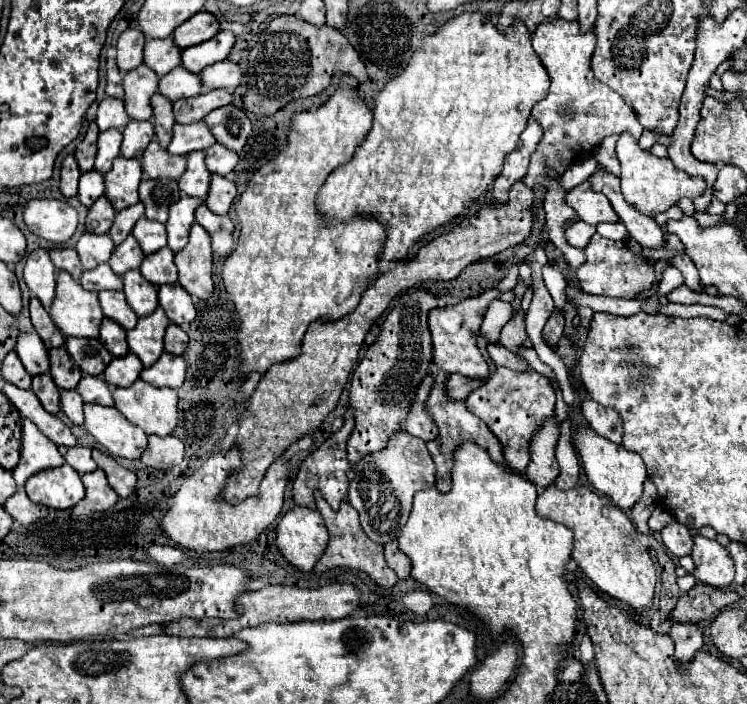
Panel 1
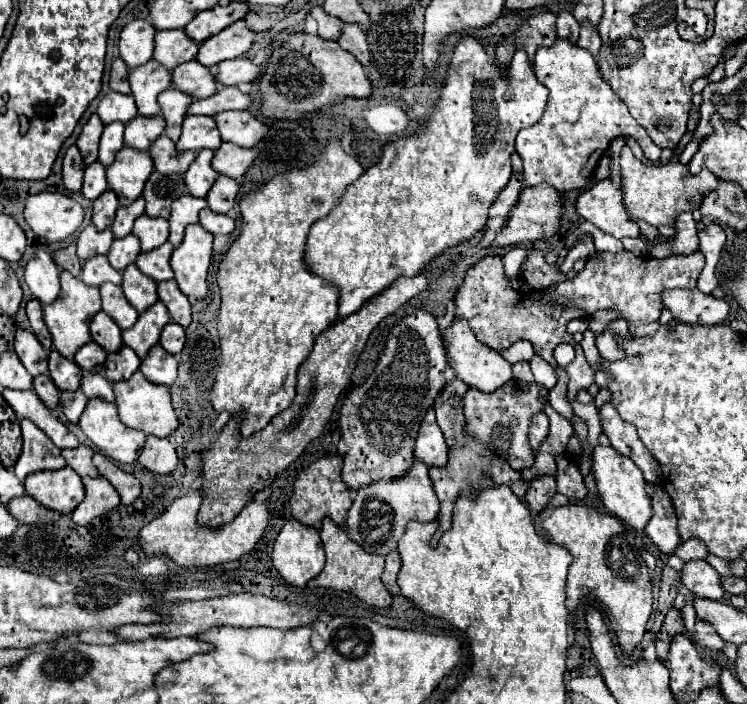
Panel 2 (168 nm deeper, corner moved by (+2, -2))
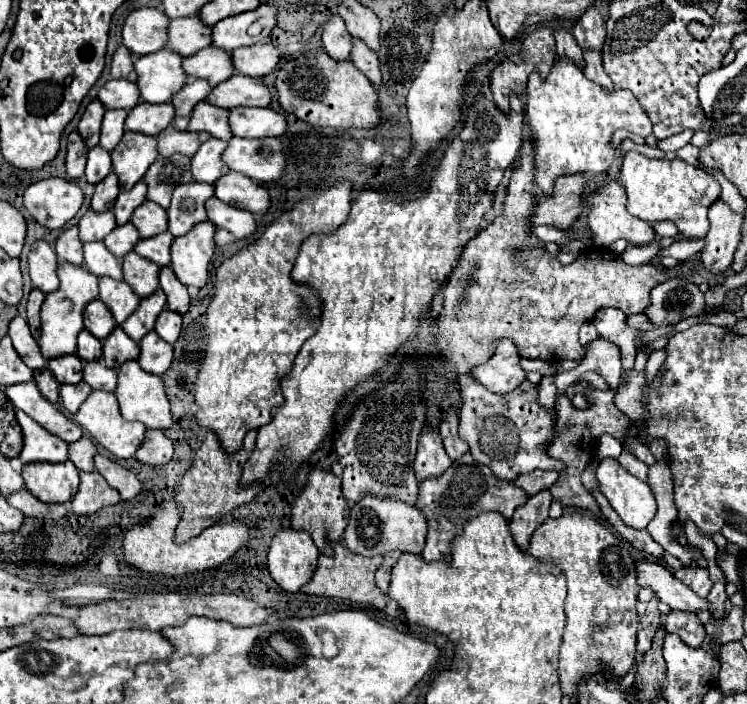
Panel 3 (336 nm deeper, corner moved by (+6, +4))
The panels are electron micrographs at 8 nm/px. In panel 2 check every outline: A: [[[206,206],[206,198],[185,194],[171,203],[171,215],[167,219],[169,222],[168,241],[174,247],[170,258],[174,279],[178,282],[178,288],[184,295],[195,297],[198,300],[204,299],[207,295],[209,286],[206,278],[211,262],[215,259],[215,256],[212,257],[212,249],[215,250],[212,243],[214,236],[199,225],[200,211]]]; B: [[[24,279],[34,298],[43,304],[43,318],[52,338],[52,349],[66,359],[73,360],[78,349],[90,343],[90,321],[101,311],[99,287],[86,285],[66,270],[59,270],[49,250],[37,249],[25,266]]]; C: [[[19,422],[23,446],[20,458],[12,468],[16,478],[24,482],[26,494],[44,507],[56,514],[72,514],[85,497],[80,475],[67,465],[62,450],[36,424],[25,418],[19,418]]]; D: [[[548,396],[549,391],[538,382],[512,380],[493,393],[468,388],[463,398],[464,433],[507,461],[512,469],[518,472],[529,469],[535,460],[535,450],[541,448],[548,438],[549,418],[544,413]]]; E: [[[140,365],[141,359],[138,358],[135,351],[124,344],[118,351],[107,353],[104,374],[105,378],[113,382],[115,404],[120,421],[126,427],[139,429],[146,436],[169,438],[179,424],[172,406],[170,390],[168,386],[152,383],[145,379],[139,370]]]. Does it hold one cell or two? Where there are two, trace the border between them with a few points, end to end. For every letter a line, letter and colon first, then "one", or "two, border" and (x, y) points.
A: two, border (198, 224), (191, 223), (184, 230), (182, 240), (174, 248)
B: two, border (61, 270), (58, 276), (60, 289), (57, 297), (43, 305)
C: two, border (66, 465), (57, 469), (37, 470), (32, 472), (24, 481)
D: two, border (543, 410), (536, 412), (531, 417), (527, 430), (529, 445), (535, 449)
E: two, border (139, 370), (136, 370), (128, 378), (113, 382)

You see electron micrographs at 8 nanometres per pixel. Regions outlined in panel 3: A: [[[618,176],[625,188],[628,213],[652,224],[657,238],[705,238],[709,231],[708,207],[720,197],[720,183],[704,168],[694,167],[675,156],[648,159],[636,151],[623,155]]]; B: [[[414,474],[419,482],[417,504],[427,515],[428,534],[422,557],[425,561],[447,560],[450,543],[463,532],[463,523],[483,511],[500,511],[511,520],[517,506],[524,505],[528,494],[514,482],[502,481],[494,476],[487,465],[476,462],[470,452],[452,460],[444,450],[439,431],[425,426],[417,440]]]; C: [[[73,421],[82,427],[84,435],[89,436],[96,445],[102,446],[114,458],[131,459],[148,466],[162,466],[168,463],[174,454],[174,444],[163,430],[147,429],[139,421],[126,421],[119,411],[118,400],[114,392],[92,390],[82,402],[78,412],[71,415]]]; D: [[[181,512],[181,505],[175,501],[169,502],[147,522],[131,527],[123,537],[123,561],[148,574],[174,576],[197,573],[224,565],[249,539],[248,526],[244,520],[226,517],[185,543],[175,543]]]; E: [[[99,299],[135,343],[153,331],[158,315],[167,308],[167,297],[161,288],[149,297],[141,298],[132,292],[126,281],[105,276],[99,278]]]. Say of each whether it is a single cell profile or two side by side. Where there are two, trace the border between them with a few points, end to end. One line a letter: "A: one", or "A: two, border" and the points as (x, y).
A: two, border (652, 224), (659, 220), (670, 220), (675, 225), (680, 236)
B: two, border (453, 460), (443, 473), (437, 476), (425, 477), (419, 482)
C: two, border (147, 429), (144, 432), (143, 440), (135, 450), (134, 459)
D: one
E: two, border (141, 298), (136, 308), (121, 325)

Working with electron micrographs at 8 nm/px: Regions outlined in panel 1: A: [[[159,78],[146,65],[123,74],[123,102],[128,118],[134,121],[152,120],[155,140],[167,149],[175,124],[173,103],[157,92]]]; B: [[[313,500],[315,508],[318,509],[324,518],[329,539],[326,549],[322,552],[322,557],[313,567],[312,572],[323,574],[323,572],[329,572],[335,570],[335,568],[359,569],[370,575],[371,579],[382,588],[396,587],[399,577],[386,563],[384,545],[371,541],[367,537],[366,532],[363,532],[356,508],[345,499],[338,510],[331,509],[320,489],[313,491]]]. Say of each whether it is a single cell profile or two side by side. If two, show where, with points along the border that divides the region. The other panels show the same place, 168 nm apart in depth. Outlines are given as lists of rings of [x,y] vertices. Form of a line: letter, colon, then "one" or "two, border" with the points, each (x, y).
A: two, border (157, 92), (150, 98), (152, 119)
B: one

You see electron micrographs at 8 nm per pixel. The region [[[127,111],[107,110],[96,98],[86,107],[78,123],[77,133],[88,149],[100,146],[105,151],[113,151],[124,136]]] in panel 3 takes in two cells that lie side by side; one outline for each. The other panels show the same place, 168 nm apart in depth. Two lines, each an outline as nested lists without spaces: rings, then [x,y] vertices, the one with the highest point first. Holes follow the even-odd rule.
[[[96,98],[86,107],[85,113],[78,123],[77,133],[89,150],[99,146],[101,126],[106,110]]]
[[[123,109],[106,110],[104,113],[99,146],[105,151],[113,151],[124,136],[127,111]]]

